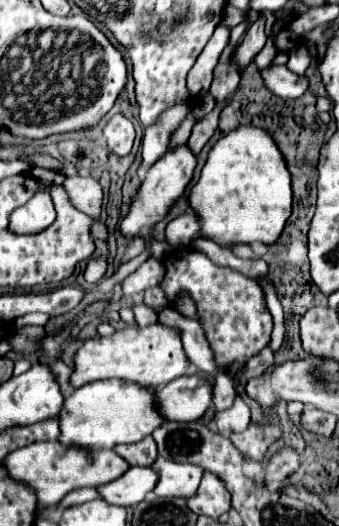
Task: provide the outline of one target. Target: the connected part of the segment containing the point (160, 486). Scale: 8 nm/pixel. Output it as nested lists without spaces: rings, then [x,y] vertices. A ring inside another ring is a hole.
[[[157,459],[153,469],[159,471],[159,481],[153,493],[157,497],[193,497],[203,477],[203,469],[191,463],[173,463],[165,459]]]

